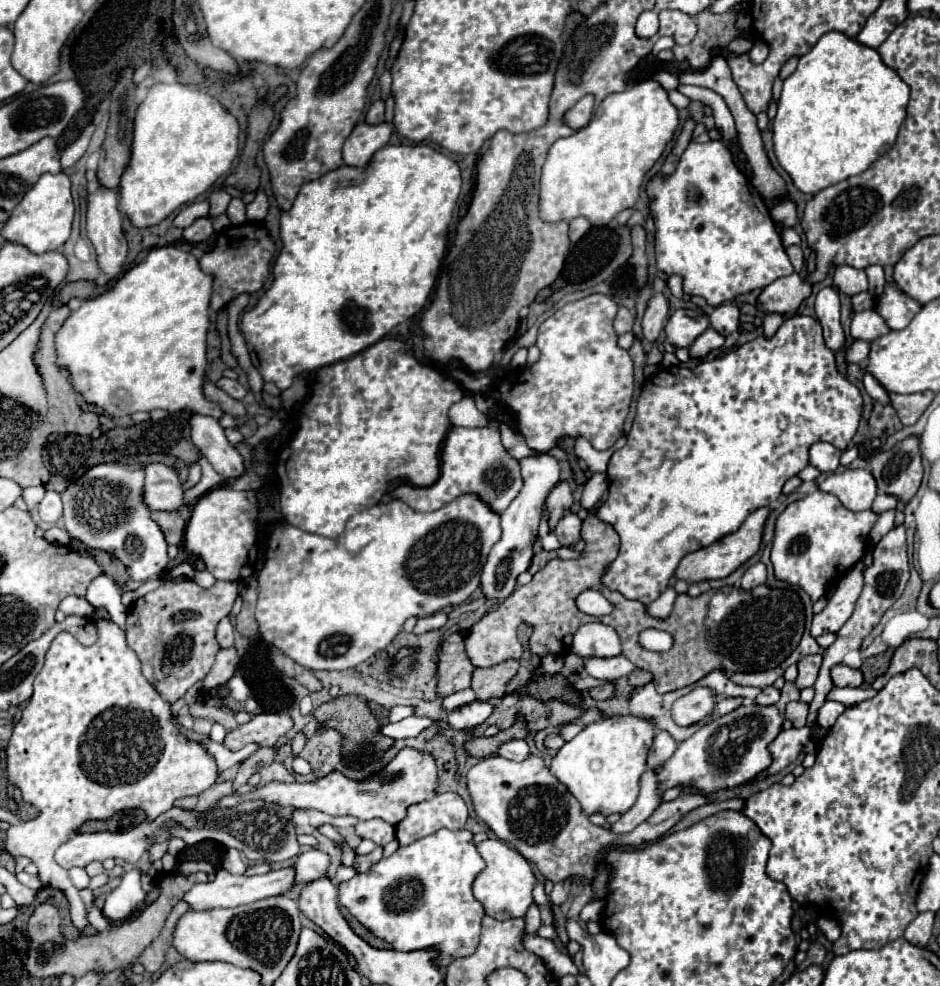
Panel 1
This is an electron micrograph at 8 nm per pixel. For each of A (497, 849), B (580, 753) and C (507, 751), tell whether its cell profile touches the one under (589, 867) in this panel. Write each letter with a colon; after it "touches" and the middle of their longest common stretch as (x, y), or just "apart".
A: touches (517, 851)
B: touches (567, 790)
C: touches (511, 759)

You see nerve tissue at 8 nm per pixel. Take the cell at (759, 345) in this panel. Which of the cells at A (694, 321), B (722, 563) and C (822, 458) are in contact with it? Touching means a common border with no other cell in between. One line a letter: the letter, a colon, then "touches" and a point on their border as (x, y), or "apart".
A: apart
B: touches (719, 539)
C: touches (822, 441)

